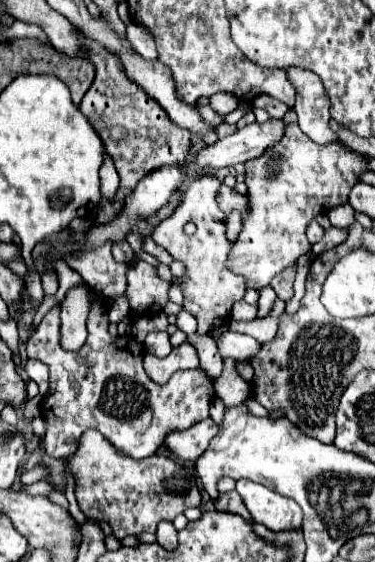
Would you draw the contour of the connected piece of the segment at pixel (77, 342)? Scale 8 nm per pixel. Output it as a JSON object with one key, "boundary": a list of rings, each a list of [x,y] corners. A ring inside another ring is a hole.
{"boundary":[[[77,286],[65,294],[61,302],[61,348],[77,352],[85,344],[85,320],[89,312],[89,288]]]}

